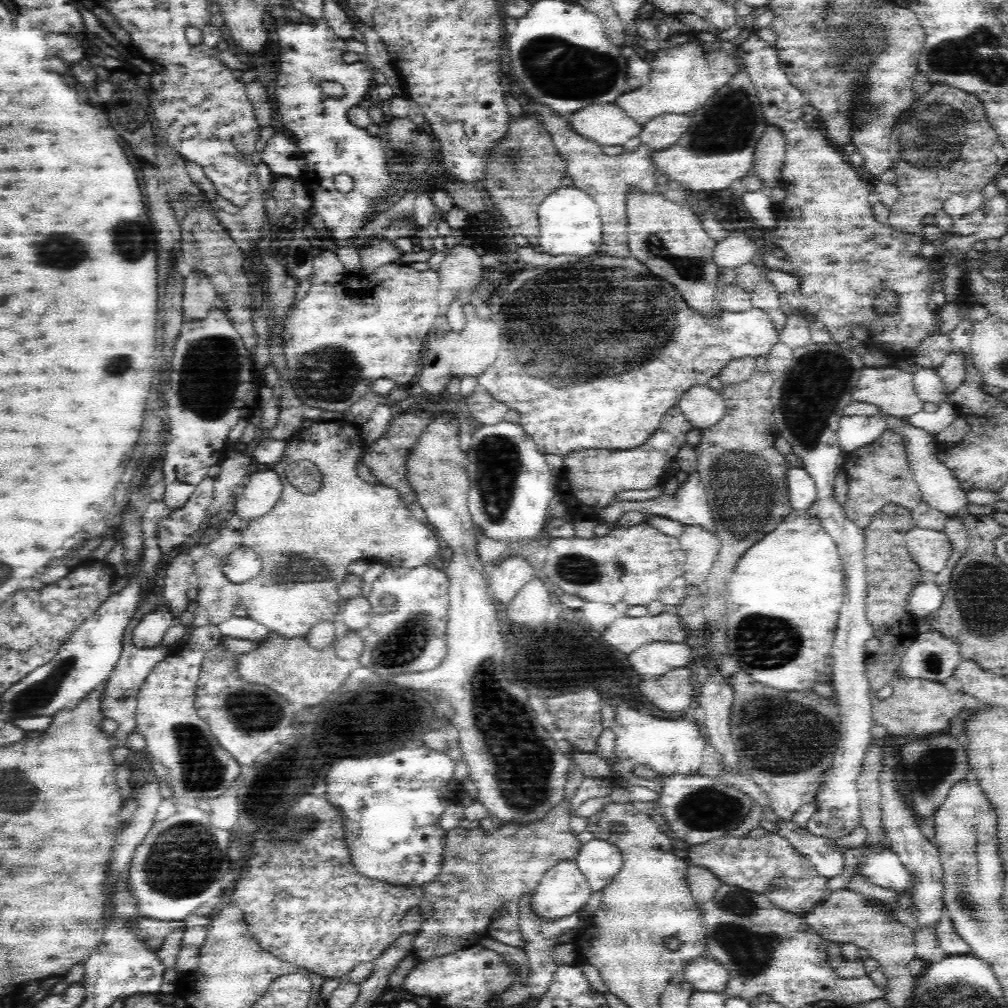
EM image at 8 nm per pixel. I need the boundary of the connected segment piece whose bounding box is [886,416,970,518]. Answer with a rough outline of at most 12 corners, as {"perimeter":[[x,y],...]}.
{"perimeter":[[886,416],[908,442],[924,502],[948,518],[970,502],[936,458],[936,436]]}

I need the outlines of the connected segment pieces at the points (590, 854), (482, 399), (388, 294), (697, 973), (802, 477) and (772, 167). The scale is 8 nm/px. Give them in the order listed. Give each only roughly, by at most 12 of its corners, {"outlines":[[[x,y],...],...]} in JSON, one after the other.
{"outlines":[[[594,838],[574,862],[592,892],[622,870],[618,846]],[[478,384],[466,404],[480,426],[496,426],[510,412]],[[318,254],[280,328],[288,382],[346,414],[372,380],[414,386],[436,270],[352,282]],[[710,956],[684,972],[696,992],[726,992],[730,972]],[[804,468],[788,470],[788,492],[796,512],[812,510],[818,498]],[[768,126],[756,146],[752,172],[768,196],[780,186],[786,138]]]}

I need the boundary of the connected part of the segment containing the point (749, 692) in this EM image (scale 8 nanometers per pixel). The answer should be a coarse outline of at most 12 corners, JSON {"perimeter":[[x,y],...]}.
{"perimeter":[[732,674],[738,768],[790,822],[840,742],[840,706]]}

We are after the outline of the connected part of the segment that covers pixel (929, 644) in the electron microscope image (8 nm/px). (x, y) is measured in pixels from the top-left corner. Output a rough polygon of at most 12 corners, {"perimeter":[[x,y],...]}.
{"perimeter":[[924,626],[898,674],[946,684],[958,642]]}

